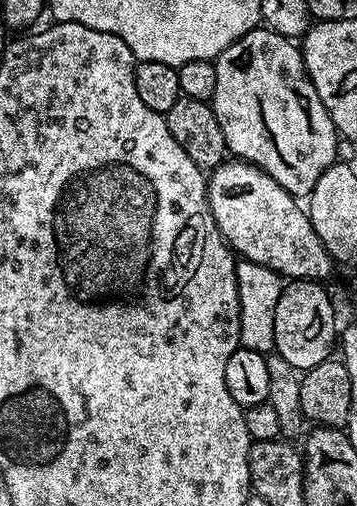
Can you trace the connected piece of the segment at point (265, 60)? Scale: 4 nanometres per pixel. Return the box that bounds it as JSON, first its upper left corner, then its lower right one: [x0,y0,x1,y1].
[210,25,341,195]

